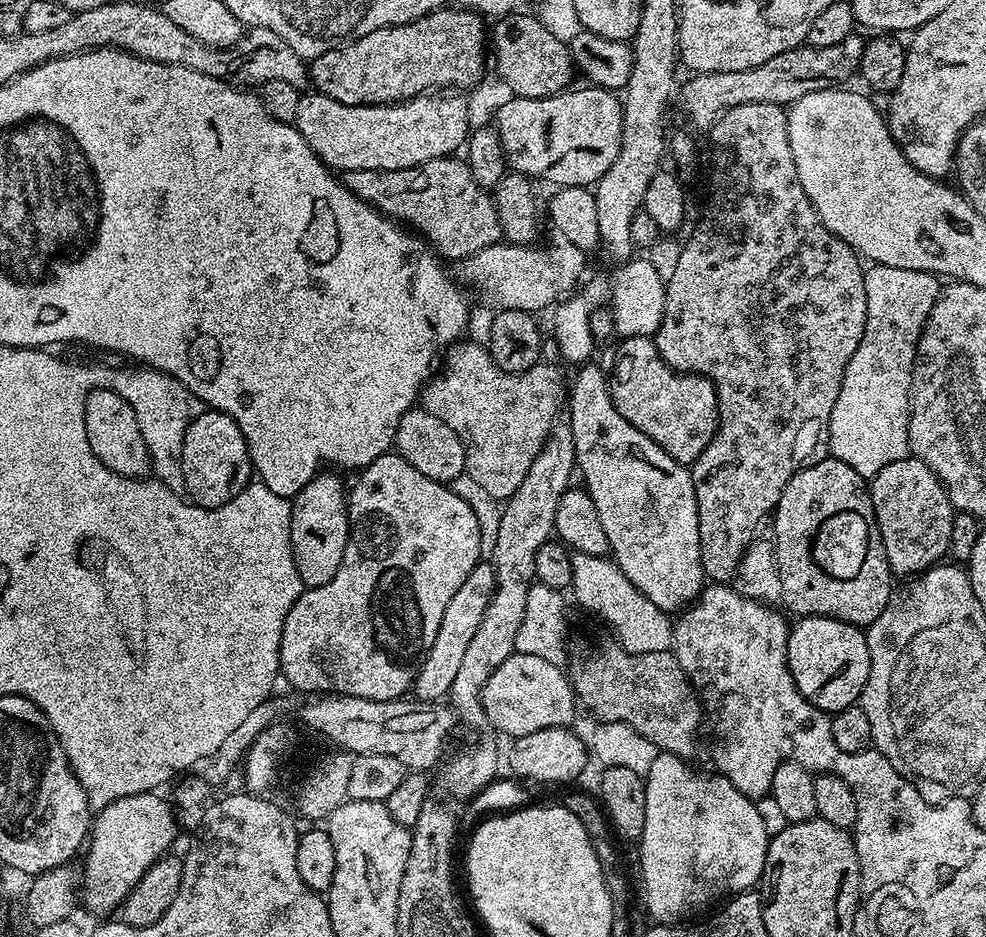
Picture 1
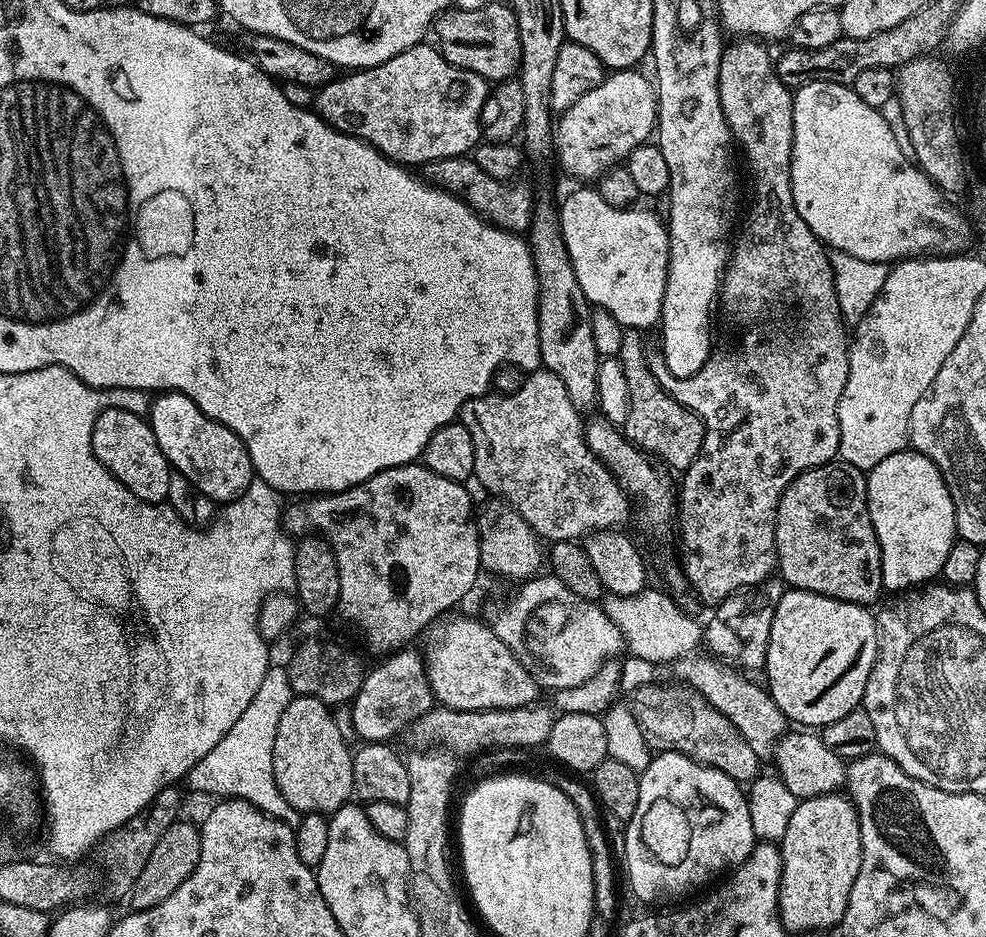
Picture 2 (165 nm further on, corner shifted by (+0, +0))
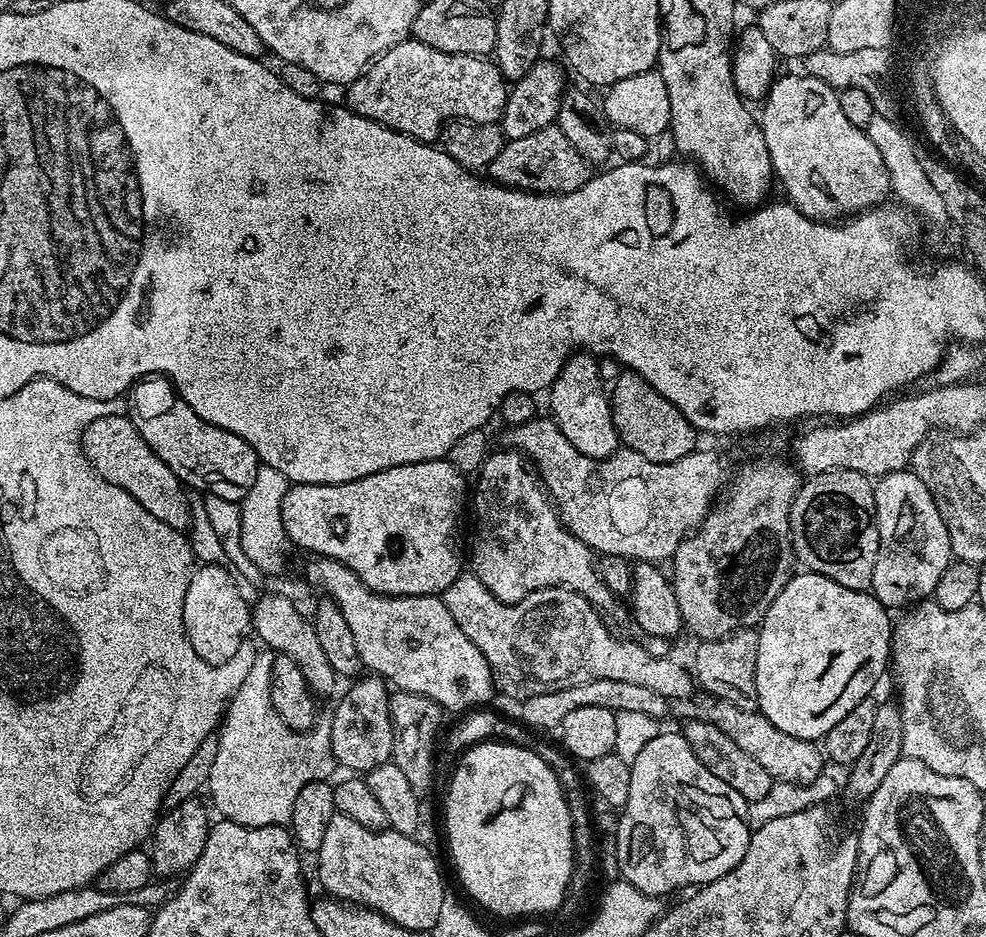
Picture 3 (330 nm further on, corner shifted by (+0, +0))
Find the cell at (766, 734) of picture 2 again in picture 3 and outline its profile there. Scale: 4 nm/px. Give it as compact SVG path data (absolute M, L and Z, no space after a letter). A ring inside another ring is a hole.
M470 570L461 571L459 578L452 583L449 588L442 594L442 599L446 610L450 610L450 614L454 614L454 622L458 622L458 626L462 626L462 634L466 634L470 638L470 642L474 642L474 646L478 646L478 650L482 650L482 654L486 658L486 662L492 668L492 675L495 683L508 696L513 696L516 702L521 702L530 698L532 695L546 694L547 692L566 690L570 686L578 686L579 683L590 682L592 679L617 679L620 682L630 682L637 686L644 686L649 690L654 690L657 694L669 702L675 700L688 700L692 696L692 688L694 689L694 676L687 667L683 668L676 660L671 660L668 656L655 656L648 648L643 648L640 644L635 644L632 640L619 640L606 625L600 621L601 613L596 605L591 604L580 592L576 592L573 588L561 586L558 588L543 588L534 594L530 594L526 598L522 598L516 604L504 604L498 598L494 598L494 594L490 594L490 590L483 584L477 576Z

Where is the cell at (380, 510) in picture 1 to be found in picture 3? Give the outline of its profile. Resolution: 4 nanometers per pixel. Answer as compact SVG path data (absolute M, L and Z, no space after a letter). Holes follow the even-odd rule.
M445 458L442 460L427 460L426 462L414 462L406 466L394 466L382 470L378 474L370 474L366 478L358 478L354 482L342 482L341 484L292 484L289 487L286 498L282 498L282 526L293 545L296 544L306 551L312 552L317 557L326 560L337 560L346 565L370 590L374 590L379 596L440 596L459 578L462 571L460 565L460 515L466 512L466 492L464 496L465 473Z

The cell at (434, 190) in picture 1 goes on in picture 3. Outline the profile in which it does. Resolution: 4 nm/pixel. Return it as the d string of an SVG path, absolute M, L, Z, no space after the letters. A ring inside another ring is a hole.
M555 126L537 130L535 134L529 134L527 138L514 138L504 145L502 154L490 162L486 169L487 179L495 184L503 184L505 188L521 188L524 192L546 192L559 194L561 192L573 192L594 175L593 165L589 164L574 146L570 146L570 138L562 134L562 130Z

